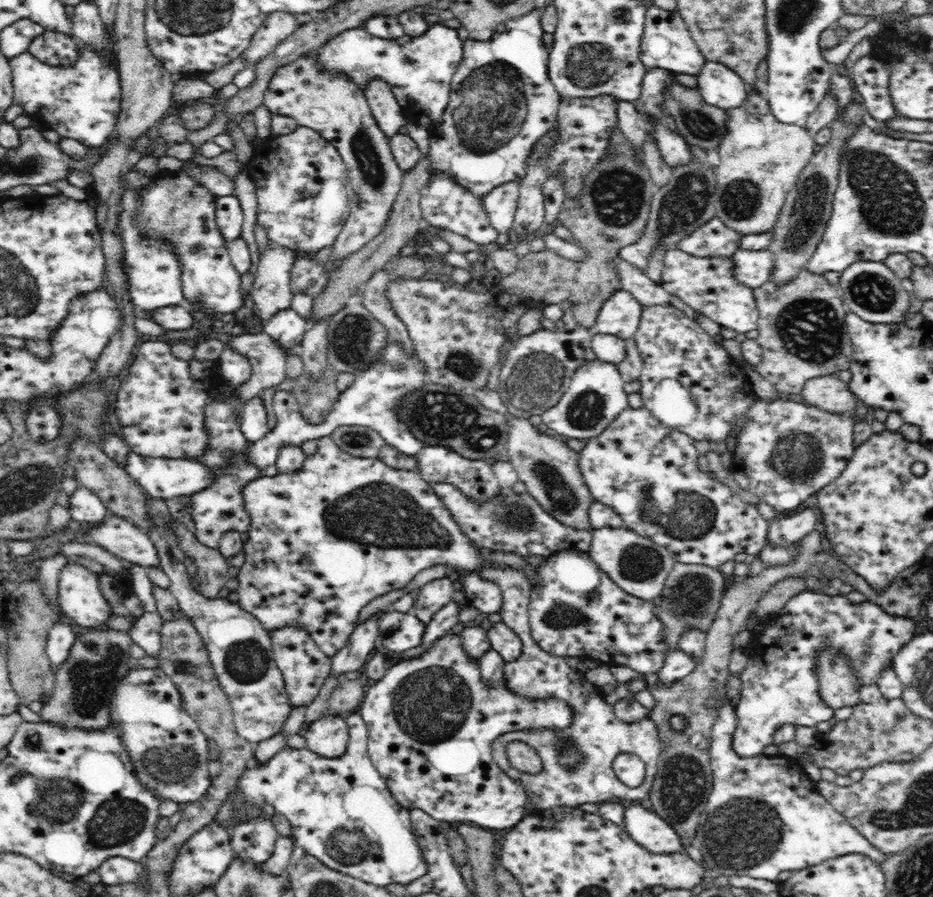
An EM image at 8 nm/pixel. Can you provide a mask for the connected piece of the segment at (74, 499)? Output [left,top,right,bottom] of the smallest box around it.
[68,486,108,523]

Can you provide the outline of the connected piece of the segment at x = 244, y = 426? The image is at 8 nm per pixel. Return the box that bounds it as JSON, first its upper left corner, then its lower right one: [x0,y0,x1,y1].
[240,396,270,443]

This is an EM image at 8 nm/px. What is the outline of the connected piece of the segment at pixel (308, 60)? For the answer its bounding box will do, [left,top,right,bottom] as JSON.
[263,50,405,258]

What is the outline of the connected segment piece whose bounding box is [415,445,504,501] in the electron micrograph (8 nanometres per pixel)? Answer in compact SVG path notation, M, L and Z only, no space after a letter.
M425 445L415 456L419 464L419 473L426 482L431 484L436 484L436 482L454 484L456 487L459 487L460 492L474 497L476 501L493 499L504 491L504 488L499 485L492 465L487 464L484 459L469 459L460 456L460 454L451 448L430 445Z

